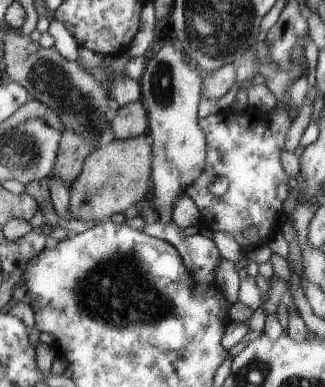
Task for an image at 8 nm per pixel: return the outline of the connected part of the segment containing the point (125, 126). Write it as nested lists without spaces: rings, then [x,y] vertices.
[[[141,101],[120,106],[110,116],[111,138],[133,139],[148,131],[148,110]]]

